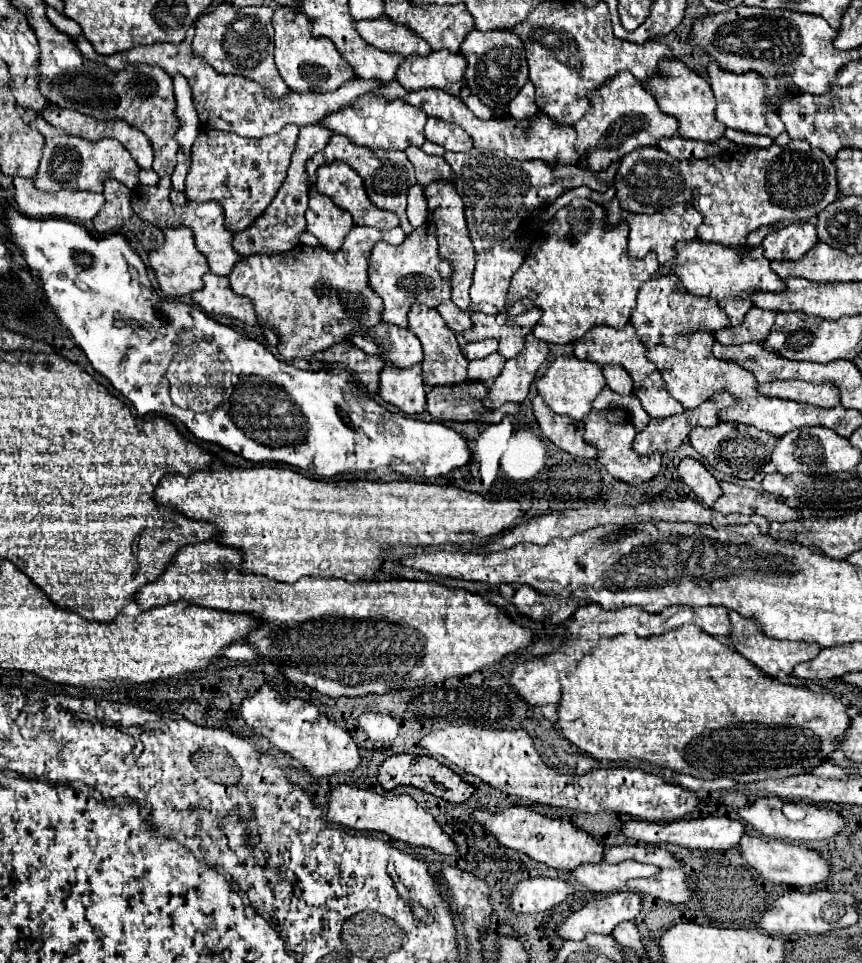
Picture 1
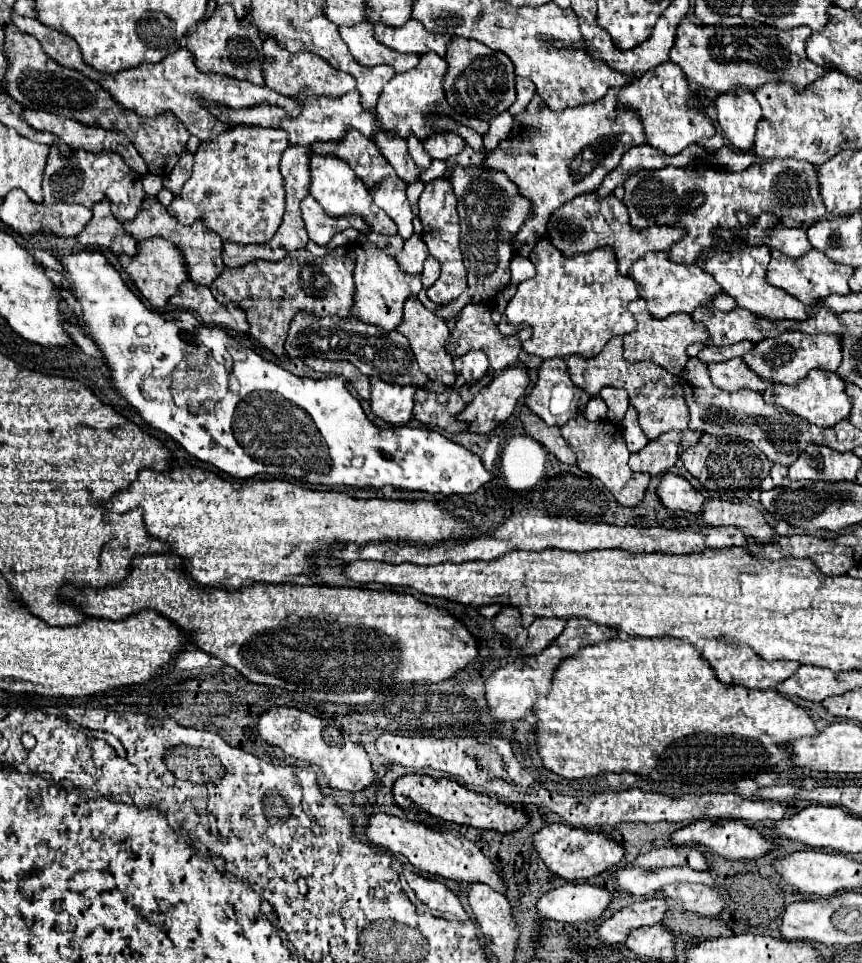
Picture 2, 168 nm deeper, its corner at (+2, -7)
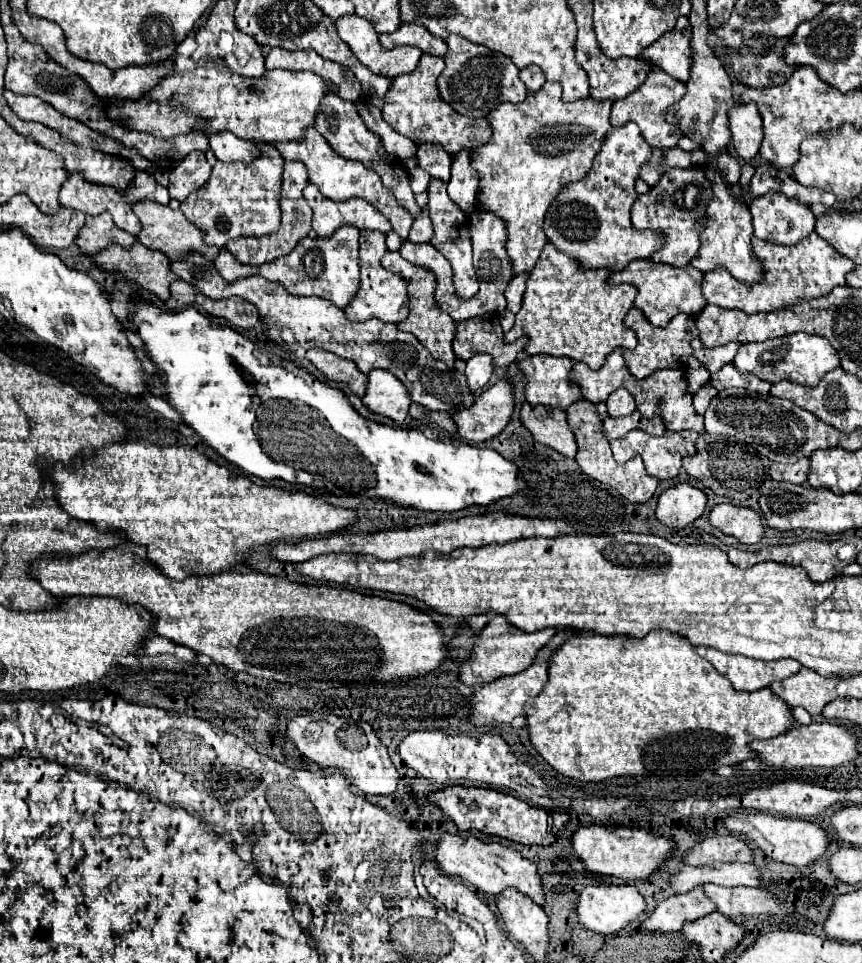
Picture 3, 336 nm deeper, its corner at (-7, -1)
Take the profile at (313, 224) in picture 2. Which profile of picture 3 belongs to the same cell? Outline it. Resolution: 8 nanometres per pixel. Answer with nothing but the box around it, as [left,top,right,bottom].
[303,183,391,237]

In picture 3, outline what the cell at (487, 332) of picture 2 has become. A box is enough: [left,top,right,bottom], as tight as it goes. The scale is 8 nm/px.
[453,313,523,367]

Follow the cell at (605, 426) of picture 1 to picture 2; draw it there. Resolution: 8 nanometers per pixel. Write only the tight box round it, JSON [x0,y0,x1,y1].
[562,415,650,507]

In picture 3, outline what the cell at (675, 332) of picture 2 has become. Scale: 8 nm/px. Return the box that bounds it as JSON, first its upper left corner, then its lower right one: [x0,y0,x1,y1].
[623,307,697,379]

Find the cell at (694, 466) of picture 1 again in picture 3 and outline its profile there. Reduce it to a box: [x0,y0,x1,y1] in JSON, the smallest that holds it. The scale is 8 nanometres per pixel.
[657,483,707,529]

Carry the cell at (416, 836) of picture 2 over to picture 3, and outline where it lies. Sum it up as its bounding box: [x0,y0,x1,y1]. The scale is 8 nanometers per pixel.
[435,833,543,905]

